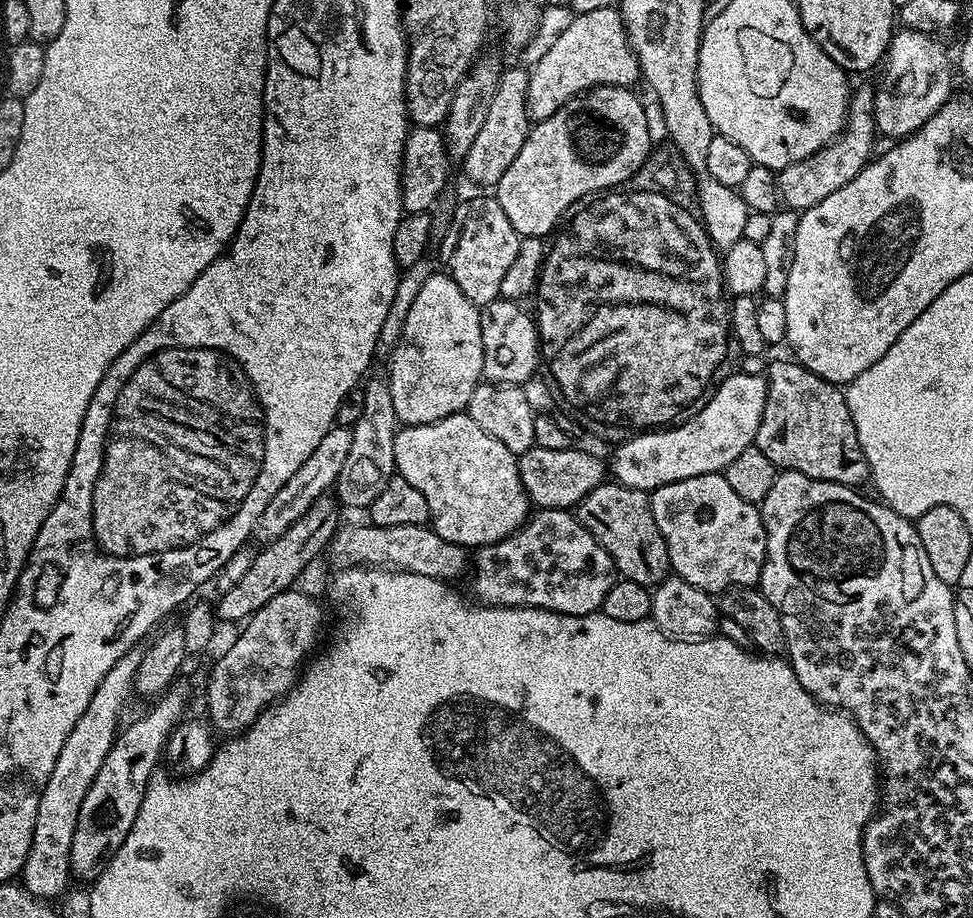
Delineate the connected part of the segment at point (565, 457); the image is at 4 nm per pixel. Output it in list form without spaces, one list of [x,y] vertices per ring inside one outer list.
[[[569,446],[562,450],[546,450],[533,447],[528,452],[523,452],[518,457],[520,467],[520,481],[528,499],[537,509],[562,508],[575,509],[590,490],[594,490],[599,484],[605,483],[606,464],[596,456],[588,452],[579,452],[575,446]]]

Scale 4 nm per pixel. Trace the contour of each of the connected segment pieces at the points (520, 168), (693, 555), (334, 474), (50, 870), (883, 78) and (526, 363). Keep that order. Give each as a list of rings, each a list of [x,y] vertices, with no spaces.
[[[631,87],[593,88],[591,92],[586,92],[583,96],[575,96],[573,100],[563,104],[557,112],[550,114],[550,118],[539,121],[539,123],[529,131],[522,150],[518,150],[518,158],[514,158],[514,162],[510,162],[506,174],[502,174],[502,178],[496,183],[494,189],[496,200],[502,206],[502,210],[506,210],[506,218],[510,218],[510,226],[514,226],[514,230],[521,238],[525,236],[547,237],[547,232],[550,231],[555,224],[557,227],[557,225],[561,223],[564,211],[567,207],[570,207],[570,205],[577,202],[578,199],[582,199],[584,196],[603,193],[605,190],[613,189],[615,186],[627,185],[635,172],[642,167],[654,143],[650,138],[650,134],[647,133],[644,104],[632,91],[633,89]]]
[[[719,472],[663,484],[650,494],[654,522],[666,542],[671,571],[709,594],[759,585],[766,534],[759,507],[734,494]]]
[[[334,426],[326,434],[326,438],[322,438],[322,442],[314,446],[314,454],[310,454],[310,458],[306,458],[306,462],[302,462],[302,466],[298,466],[298,470],[290,474],[290,482],[286,482],[286,486],[282,486],[282,490],[278,490],[278,494],[274,494],[270,502],[266,502],[266,510],[262,510],[254,531],[257,537],[261,536],[261,541],[267,542],[286,534],[286,530],[290,530],[290,526],[294,526],[294,522],[298,522],[298,518],[302,518],[302,514],[306,514],[306,510],[314,506],[318,497],[325,495],[335,485],[342,474],[346,457],[350,455],[351,441],[352,429]]]
[[[143,647],[131,648],[129,652],[122,654],[122,658],[118,658],[118,662],[114,662],[114,666],[110,666],[102,682],[98,682],[98,690],[94,690],[90,706],[86,706],[82,718],[74,722],[74,730],[70,730],[62,746],[62,754],[58,754],[54,762],[54,770],[50,770],[50,778],[38,802],[34,834],[22,873],[22,886],[37,900],[59,901],[70,886],[70,846],[74,842],[74,826],[78,826],[78,810],[82,810],[82,798],[86,798],[90,782],[94,782],[98,770],[102,770],[102,762],[106,762],[106,754],[110,754],[110,746],[116,741],[122,724],[120,711],[123,710],[128,695],[133,695],[132,683],[138,674],[143,653]]]
[[[901,27],[888,43],[888,51],[884,53],[882,69],[884,73],[880,76],[880,85],[875,85],[872,97],[872,117],[876,123],[877,133],[881,137],[896,136],[892,138],[903,138],[911,136],[912,133],[922,127],[941,106],[943,106],[953,95],[952,72],[954,76],[954,64],[948,61],[944,48],[939,44],[935,35],[926,32],[915,32],[906,27]]]
[[[497,298],[491,300],[491,302],[489,302],[488,304],[483,305],[483,307],[480,308],[480,325],[482,326],[482,354],[484,355],[483,379],[485,381],[491,382],[493,384],[515,384],[517,386],[522,386],[532,376],[537,375],[538,368],[536,368],[536,363],[539,365],[542,360],[542,353],[540,351],[540,333],[538,331],[538,325],[535,319],[533,319],[530,314],[523,312],[522,310],[518,310],[518,306],[516,305],[515,300]]]

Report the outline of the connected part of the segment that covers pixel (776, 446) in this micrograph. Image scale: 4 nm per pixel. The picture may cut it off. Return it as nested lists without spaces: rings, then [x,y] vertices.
[[[795,359],[776,360],[766,371],[768,393],[766,406],[762,410],[762,422],[758,426],[755,447],[776,464],[777,469],[790,472],[801,472],[811,480],[825,480],[835,484],[860,486],[863,480],[869,479],[866,454],[862,454],[862,446],[858,442],[856,427],[848,404],[844,401],[845,389],[822,379],[809,368],[797,364]]]

